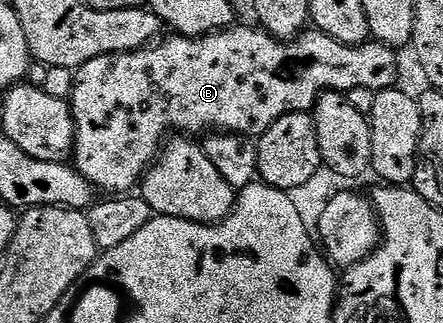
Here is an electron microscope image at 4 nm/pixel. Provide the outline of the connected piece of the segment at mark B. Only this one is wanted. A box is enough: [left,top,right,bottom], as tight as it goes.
[70,24,400,195]

